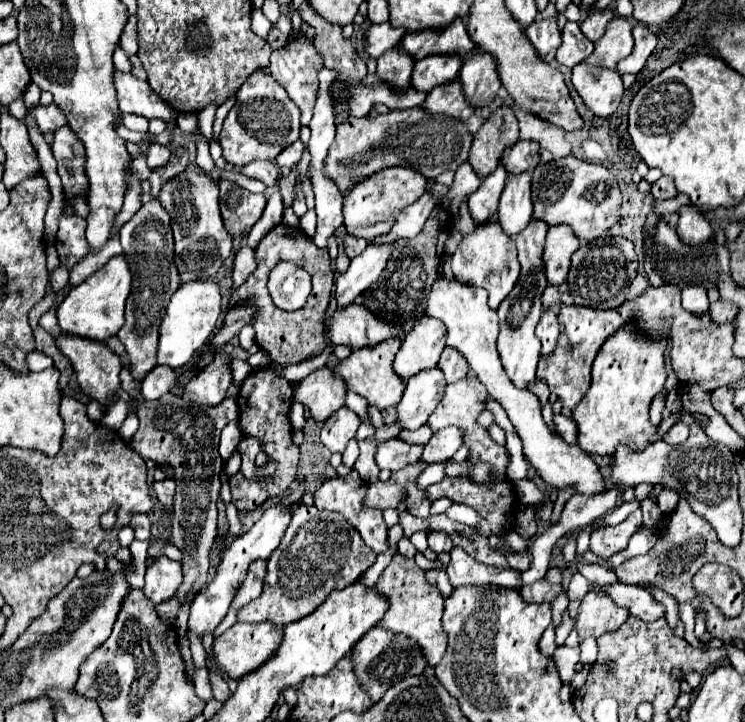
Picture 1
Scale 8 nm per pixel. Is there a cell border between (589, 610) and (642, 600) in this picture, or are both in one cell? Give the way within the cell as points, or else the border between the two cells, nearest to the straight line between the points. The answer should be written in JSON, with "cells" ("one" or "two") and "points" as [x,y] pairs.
{"cells":"two","points":[[590,591],[606,593],[606,595],[609,595],[614,600],[614,603],[616,603],[616,605],[628,608],[630,615]]}

